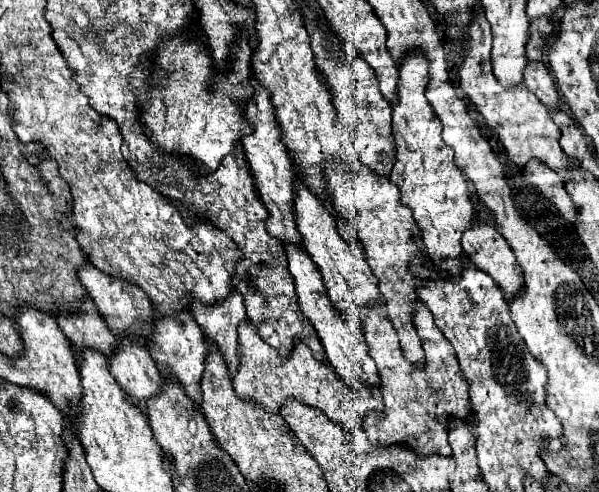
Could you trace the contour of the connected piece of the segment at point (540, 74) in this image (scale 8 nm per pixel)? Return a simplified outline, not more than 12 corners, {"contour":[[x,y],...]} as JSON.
{"contour":[[528,62],[526,88],[538,100],[558,110],[562,98],[550,70],[540,62]]}

